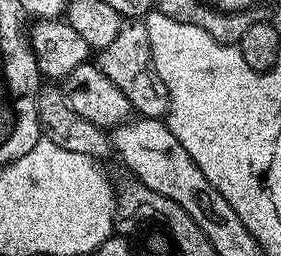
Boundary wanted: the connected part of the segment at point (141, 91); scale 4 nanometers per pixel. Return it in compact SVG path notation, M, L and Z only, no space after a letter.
M136 18L131 22L121 23L118 38L110 46L99 49L98 67L118 90L122 90L125 101L137 108L141 117L159 120L168 115L168 91L156 78L156 67L150 54L150 37L146 35L143 19Z

